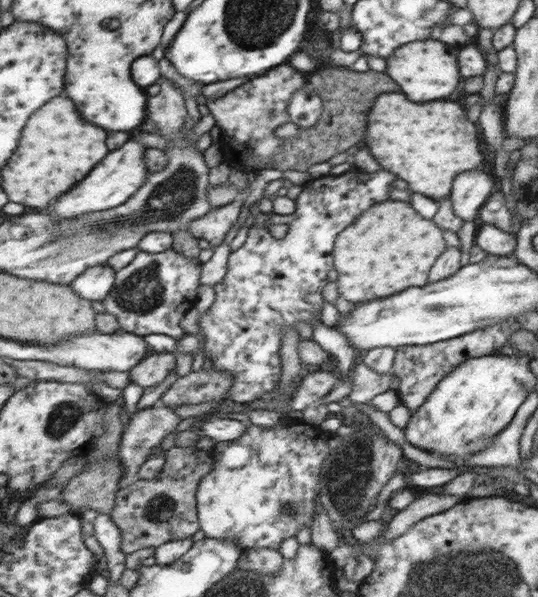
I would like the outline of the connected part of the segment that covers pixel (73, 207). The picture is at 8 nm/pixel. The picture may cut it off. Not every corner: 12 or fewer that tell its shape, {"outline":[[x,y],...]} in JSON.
{"outline":[[129,139],[51,204],[71,219],[125,204],[147,182],[147,145]]}

